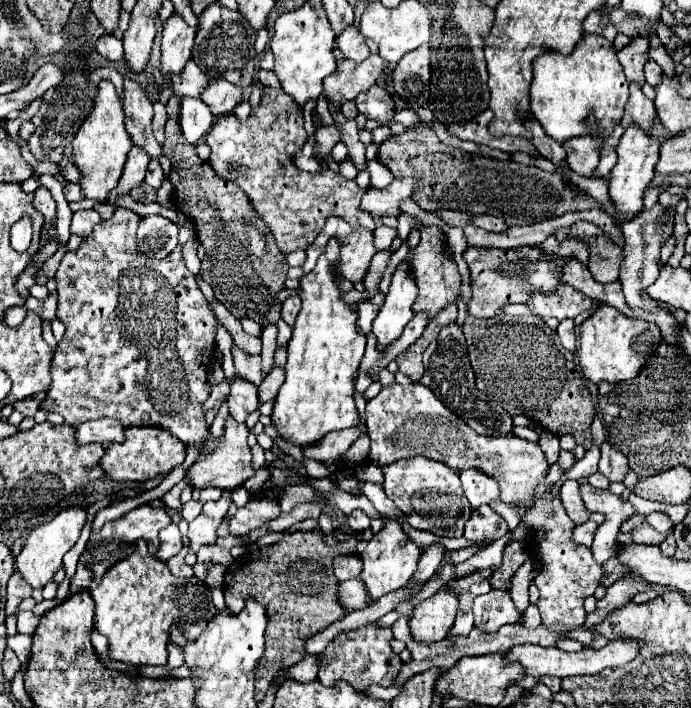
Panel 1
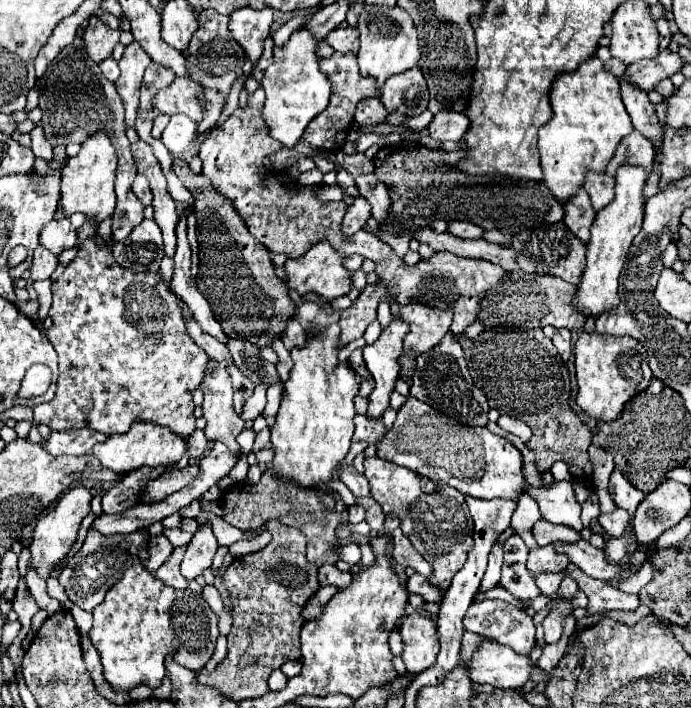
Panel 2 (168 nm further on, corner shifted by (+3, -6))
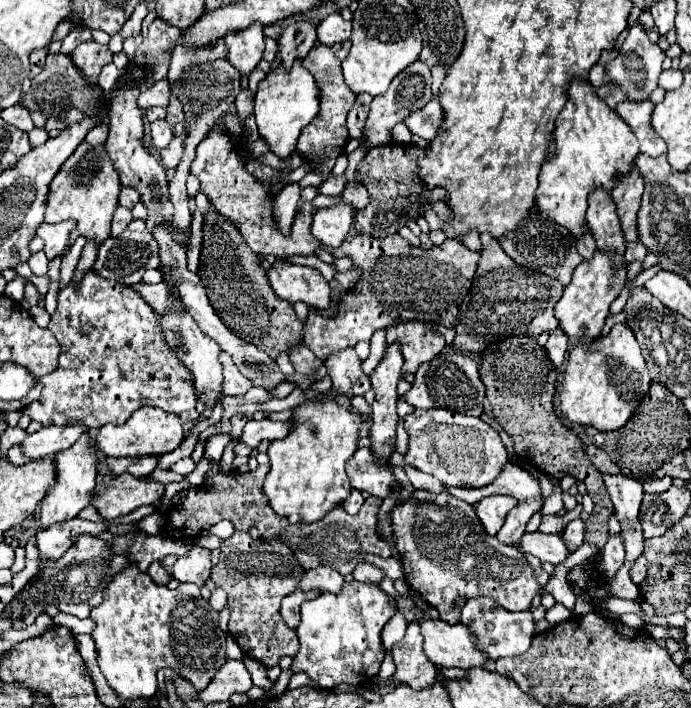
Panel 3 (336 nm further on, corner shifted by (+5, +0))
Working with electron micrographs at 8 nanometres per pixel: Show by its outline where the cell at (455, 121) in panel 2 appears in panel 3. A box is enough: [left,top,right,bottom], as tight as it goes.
[405,98,445,140]

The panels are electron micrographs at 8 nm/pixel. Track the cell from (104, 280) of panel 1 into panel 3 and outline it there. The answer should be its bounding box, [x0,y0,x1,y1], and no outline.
[25,270,197,430]

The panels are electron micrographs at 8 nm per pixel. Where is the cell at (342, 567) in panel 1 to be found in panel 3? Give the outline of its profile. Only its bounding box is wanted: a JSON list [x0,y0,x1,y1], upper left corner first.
[299,566,345,592]

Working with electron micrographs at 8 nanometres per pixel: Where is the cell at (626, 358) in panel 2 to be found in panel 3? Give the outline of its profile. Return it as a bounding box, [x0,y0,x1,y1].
[561,324,651,432]

